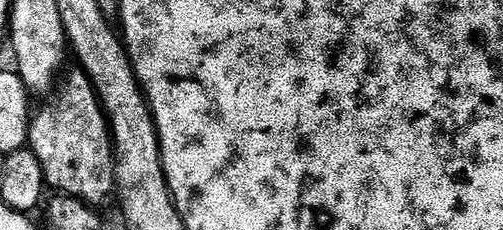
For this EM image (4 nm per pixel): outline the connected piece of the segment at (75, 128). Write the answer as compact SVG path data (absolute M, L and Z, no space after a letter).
M74 68L59 84L55 102L45 105L32 115L29 124L27 146L43 168L45 183L50 189L57 189L68 197L92 199L92 194L113 192L116 187L116 153L113 151L112 131L108 118L101 106L100 98L88 74Z

